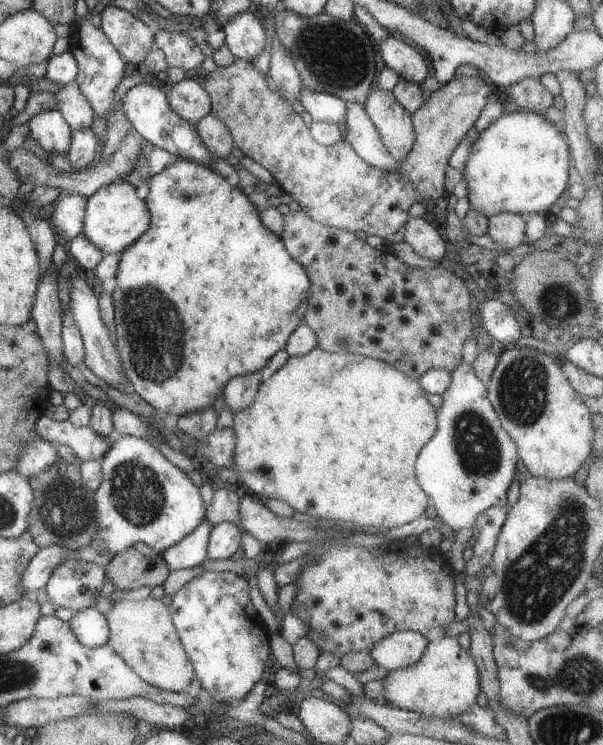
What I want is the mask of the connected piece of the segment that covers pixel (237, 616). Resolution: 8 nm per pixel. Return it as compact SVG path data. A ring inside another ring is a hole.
M208 571L189 580L175 595L172 595L172 602L168 605L172 620L174 621L180 642L186 651L187 657L192 662L192 666L195 672L196 678L200 680L202 689L207 690L211 697L220 703L228 703L231 705L237 705L246 698L246 695L254 688L254 684L262 678L264 672L266 660L271 654L271 644L269 643L270 633L267 630L265 622L262 617L256 612L252 601L250 601L251 586L247 581L246 576L238 575L230 571Z

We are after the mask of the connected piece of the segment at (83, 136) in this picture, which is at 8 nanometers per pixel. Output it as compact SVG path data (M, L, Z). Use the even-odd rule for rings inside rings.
M93 130L72 131L72 142L66 155L75 170L87 169L94 164L100 157L100 150Z

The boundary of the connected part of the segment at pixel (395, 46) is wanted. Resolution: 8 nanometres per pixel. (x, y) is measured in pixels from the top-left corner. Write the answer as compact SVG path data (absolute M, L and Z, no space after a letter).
M390 33L380 42L378 48L385 66L395 70L400 78L416 84L420 84L427 78L428 64L426 64L425 54L404 38Z

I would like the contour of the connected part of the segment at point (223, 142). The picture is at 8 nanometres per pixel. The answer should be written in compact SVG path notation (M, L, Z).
M208 113L194 125L202 142L217 158L226 159L231 155L233 138L219 118Z

